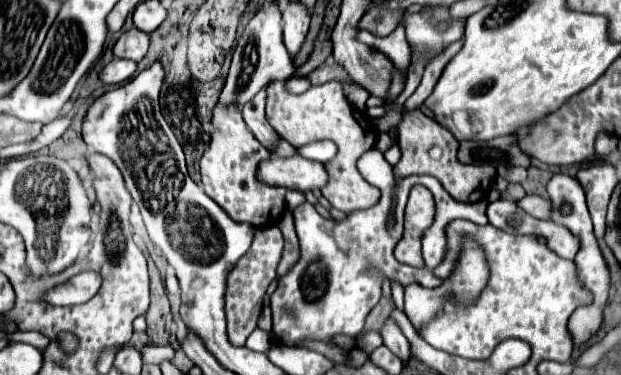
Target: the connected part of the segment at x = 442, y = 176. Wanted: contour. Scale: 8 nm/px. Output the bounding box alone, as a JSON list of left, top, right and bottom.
[393,110,495,202]

